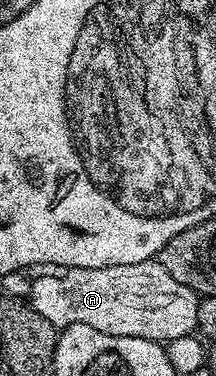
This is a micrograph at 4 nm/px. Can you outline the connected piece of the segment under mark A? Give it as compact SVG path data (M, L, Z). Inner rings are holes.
M157 260L141 264L113 264L105 268L69 269L64 277L41 276L34 279L29 291L31 307L41 312L41 316L45 316L45 320L56 328L89 324L89 328L97 328L97 332L105 332L109 336L133 336L160 344L196 333L199 300L200 295L173 280L173 276L169 276L169 272L165 272Z

